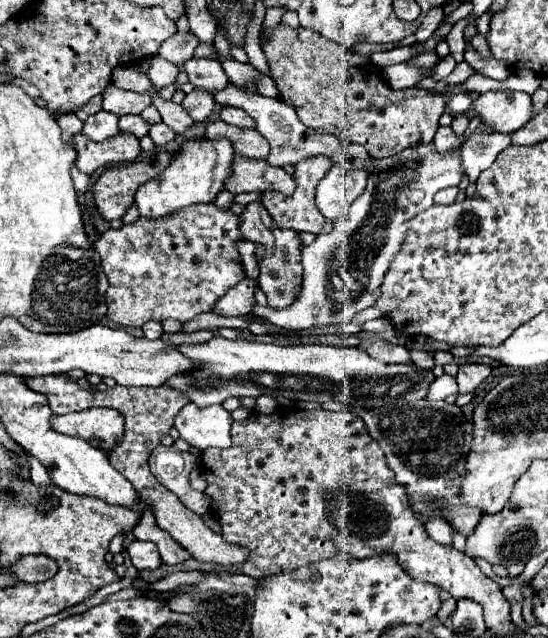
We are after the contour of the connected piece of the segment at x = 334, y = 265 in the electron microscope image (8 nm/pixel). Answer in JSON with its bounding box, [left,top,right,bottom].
[252,146,461,330]

